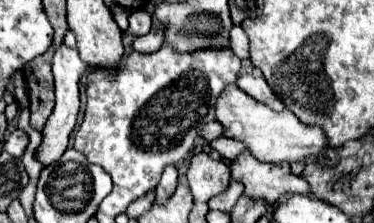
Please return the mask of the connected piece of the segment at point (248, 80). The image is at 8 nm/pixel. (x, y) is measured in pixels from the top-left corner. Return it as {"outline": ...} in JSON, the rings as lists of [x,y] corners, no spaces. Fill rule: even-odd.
{"outline":[[[244,74],[244,76],[238,78],[236,84],[238,84],[240,90],[244,90],[248,96],[256,98],[258,102],[264,102],[266,106],[270,106],[274,110],[282,110],[284,108],[282,100],[272,92],[272,88],[268,86],[264,76],[260,76],[260,74]]]}

